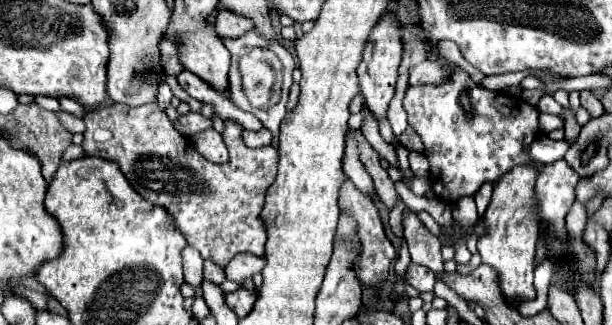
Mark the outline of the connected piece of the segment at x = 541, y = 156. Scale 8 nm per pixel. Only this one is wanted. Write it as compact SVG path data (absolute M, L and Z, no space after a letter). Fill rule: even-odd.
M539 136L533 146L531 146L531 158L539 162L553 162L557 158L563 158L565 152L569 150L571 142L569 140L551 140L547 136Z

